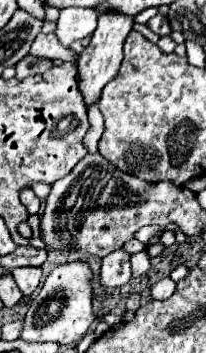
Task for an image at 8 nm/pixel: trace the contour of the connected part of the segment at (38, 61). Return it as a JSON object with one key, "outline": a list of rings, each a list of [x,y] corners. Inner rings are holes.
{"outline":[[[24,56],[16,64],[16,78],[24,80],[28,76],[44,74],[48,68],[52,68],[52,60],[48,60],[48,58],[36,58],[36,56]]]}

